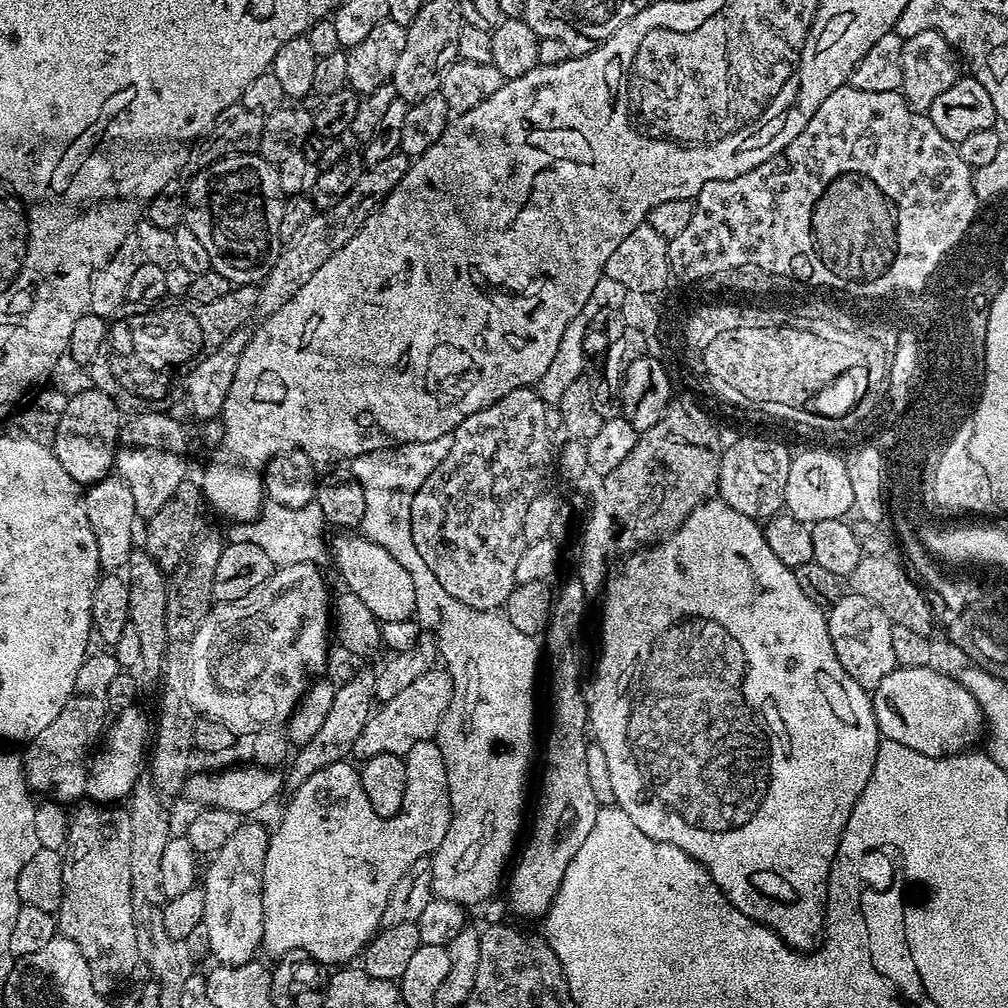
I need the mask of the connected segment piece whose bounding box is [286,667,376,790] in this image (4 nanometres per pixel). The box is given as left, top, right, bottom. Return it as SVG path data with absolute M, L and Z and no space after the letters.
M370 667L361 670L357 676L352 676L343 685L337 687L334 694L334 702L330 705L330 710L326 713L326 718L322 721L322 726L314 733L314 738L310 742L299 745L287 765L286 784L289 789L294 790L310 778L310 774L323 772L326 766L339 764L347 761L352 756L352 747L362 732L362 726L368 721L368 717L374 708L374 688L375 671Z

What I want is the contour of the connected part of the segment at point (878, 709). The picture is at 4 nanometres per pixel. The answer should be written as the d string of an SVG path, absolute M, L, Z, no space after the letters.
M897 667L871 693L872 712L876 716L876 724L880 728L883 739L902 742L902 746L910 746L910 750L918 750L918 754L927 756L954 756L971 749L976 739L981 739L985 731L984 713L978 702L951 675L935 672L935 667L902 668Z

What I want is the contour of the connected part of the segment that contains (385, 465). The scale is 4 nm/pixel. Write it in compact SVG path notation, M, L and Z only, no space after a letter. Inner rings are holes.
M450 434L434 438L430 442L398 444L381 448L379 452L355 456L350 462L350 468L351 475L362 486L362 494L366 500L364 517L360 523L362 535L370 542L384 547L395 562L410 574L410 582L413 583L414 620L436 641L439 659L452 679L456 708L468 708L468 716L472 716L472 720L468 720L468 732L472 732L472 736L460 736L456 744L444 744L444 751L440 753L442 758L448 756L444 763L446 770L452 768L452 779L448 781L448 793L452 803L452 821L448 823L448 827L452 830L452 836L442 838L442 846L434 853L436 861L432 864L432 872L430 871L433 893L441 901L467 906L466 904L480 904L483 900L490 899L499 888L501 891L506 880L506 869L513 859L512 851L516 848L516 839L520 836L520 827L524 824L524 795L528 792L528 775L532 772L532 759L535 756L537 759L538 756L536 667L540 664L540 652L536 649L537 641L522 634L522 630L514 630L507 615L499 611L474 610L446 594L446 590L438 586L438 578L434 578L430 566L422 562L422 554L418 554L414 546L410 534L410 502L422 482L434 470L434 466L438 466L438 462L446 458L450 446L454 446L454 438ZM476 712L480 712L484 720L476 720Z

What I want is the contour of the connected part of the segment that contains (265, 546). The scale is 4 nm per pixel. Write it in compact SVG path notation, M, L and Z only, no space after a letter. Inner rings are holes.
M315 502L302 506L298 510L290 510L286 506L278 506L277 504L265 503L260 509L260 515L255 520L251 520L248 524L232 524L229 532L226 532L227 543L234 542L254 542L259 549L263 549L263 553L270 558L270 562L281 568L286 566L294 566L295 564L315 564L321 563L320 559L326 556L326 540L324 544L324 528L326 529L326 521L322 510Z

